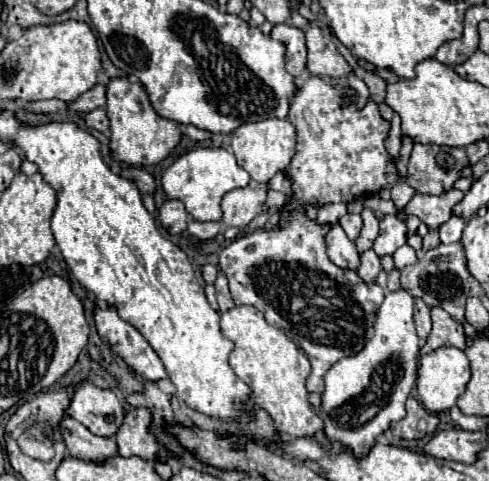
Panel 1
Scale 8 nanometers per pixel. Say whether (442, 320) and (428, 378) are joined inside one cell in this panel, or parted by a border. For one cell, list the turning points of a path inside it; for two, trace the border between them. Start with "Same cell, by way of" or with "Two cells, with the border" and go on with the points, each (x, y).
Two cells, with the border (421, 355), (432, 353), (433, 351), (440, 349), (441, 347), (456, 347), (457, 349), (460, 349), (461, 351), (465, 352)

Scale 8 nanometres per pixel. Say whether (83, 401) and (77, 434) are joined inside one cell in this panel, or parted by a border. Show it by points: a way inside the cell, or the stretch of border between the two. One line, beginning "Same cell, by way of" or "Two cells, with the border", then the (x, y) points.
Two cells, with the border (66, 416), (76, 419), (81, 425), (87, 427), (93, 435), (98, 435), (102, 438), (114, 438)

